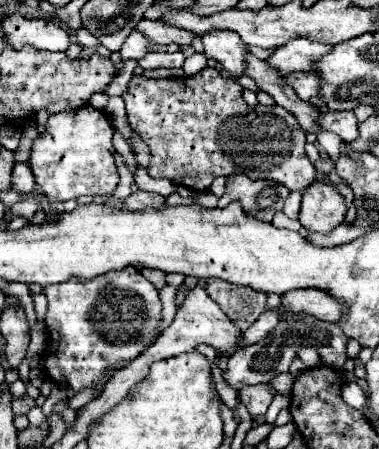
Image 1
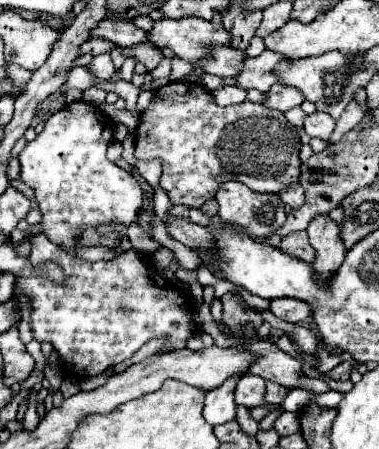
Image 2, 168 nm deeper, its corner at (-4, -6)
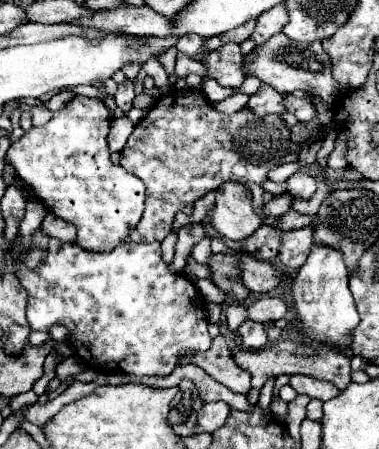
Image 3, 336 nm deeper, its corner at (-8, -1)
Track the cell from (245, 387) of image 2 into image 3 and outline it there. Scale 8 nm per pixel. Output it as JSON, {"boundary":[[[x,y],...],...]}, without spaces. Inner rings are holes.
{"boundary":[[[222,334],[212,340],[210,350],[185,356],[181,359],[181,363],[200,366],[214,380],[218,380],[220,384],[228,386],[238,394],[248,394],[252,390],[252,376],[232,362],[230,348]]]}

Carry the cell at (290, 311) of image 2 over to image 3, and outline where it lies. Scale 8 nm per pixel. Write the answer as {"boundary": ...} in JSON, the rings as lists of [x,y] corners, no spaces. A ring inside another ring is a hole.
{"boundary":[[[260,298],[252,306],[248,306],[248,320],[256,322],[268,322],[268,320],[280,320],[288,312],[288,302],[282,298]]]}

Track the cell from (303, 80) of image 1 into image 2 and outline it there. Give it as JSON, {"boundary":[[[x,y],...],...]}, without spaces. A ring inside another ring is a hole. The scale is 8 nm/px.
{"boundary":[[[278,83],[272,85],[270,91],[264,93],[264,95],[266,95],[264,105],[268,105],[270,109],[276,109],[276,111],[282,111],[282,113],[290,111],[292,107],[298,107],[304,101],[304,97],[300,95],[298,89],[284,87],[284,85],[278,85]]]}

